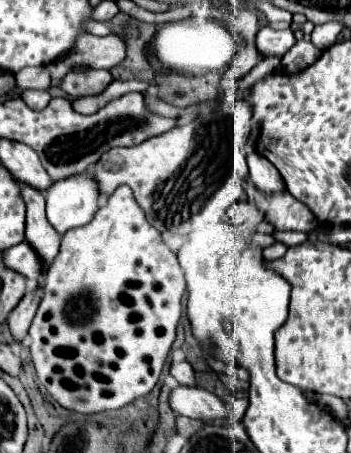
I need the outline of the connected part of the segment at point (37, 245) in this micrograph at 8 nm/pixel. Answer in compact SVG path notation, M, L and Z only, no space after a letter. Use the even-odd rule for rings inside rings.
M18 183L22 189L22 197L26 201L26 241L34 251L38 251L40 261L46 261L50 265L58 253L60 247L60 235L56 229L48 223L46 211L44 211L44 195L36 189Z

